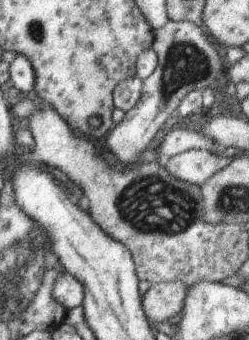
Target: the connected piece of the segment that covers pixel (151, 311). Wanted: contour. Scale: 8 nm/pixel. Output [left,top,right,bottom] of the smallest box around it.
[142,281,187,323]

